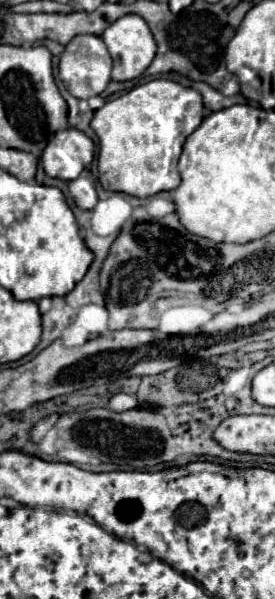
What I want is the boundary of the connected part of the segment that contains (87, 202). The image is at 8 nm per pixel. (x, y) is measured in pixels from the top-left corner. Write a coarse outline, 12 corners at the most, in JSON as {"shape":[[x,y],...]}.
{"shape":[[90,171],[68,187],[78,208],[92,210],[98,194]]}

